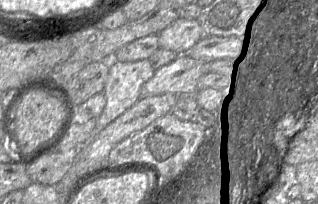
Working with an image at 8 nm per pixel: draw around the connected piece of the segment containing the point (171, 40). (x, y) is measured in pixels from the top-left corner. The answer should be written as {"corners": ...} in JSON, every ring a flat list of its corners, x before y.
{"corners":[[178,18,158,34,159,48,186,54,202,38,197,19]]}

